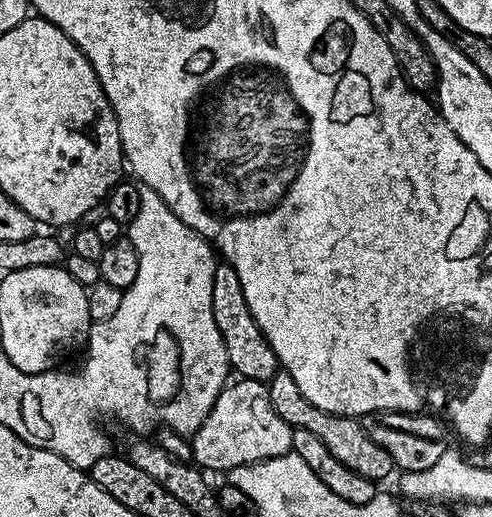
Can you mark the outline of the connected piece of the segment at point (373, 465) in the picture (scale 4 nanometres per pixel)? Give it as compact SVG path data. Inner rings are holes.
M283 369L277 370L275 377L269 380L268 389L271 406L279 417L291 428L308 429L311 433L315 433L315 437L319 437L319 441L323 441L323 445L327 445L331 454L339 461L343 461L343 465L355 469L355 473L359 473L361 477L374 481L382 481L381 479L387 478L389 474L394 474L391 453L387 453L387 449L383 449L377 442L371 441L371 437L367 437L367 429L363 429L360 418L336 415L327 409L319 409L319 405L311 405L311 401L307 401L307 397L299 393L295 377L291 377L291 373Z

